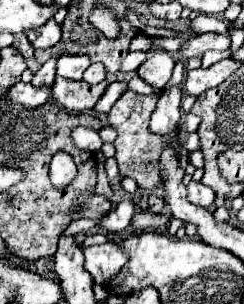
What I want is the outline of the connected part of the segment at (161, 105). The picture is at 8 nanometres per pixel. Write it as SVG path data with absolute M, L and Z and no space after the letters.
M176 84L172 88L164 88L158 100L158 106L152 114L150 120L150 130L156 134L170 134L176 130L182 112L180 112L180 102L182 102L182 84Z

